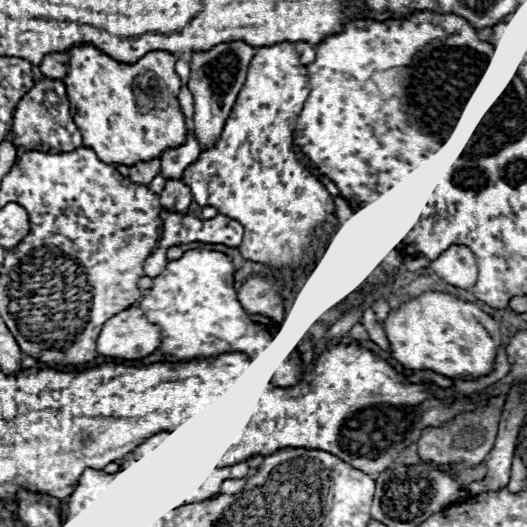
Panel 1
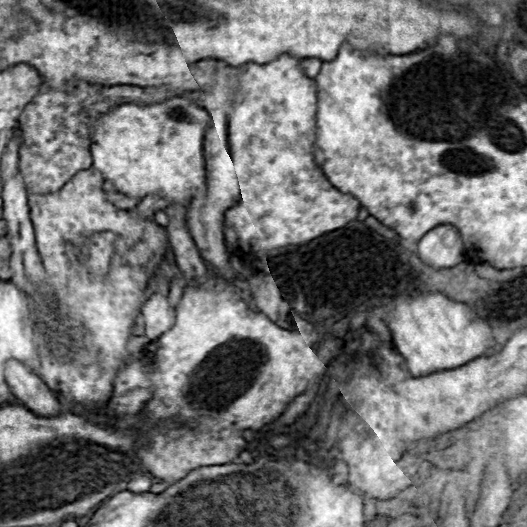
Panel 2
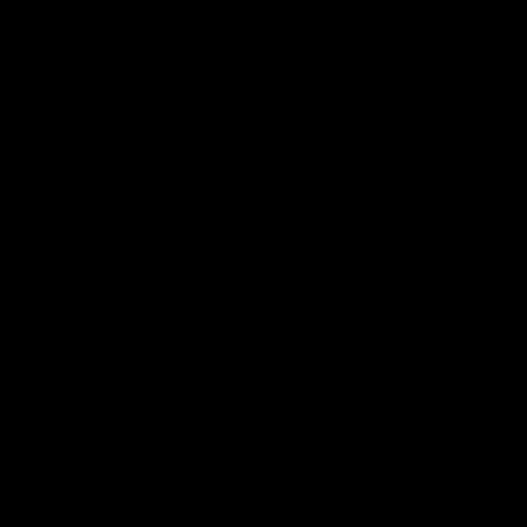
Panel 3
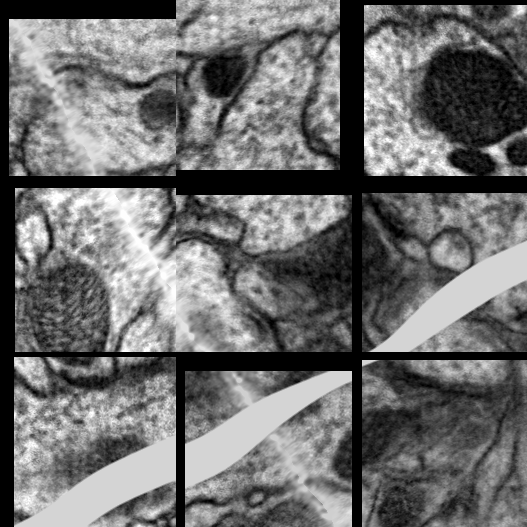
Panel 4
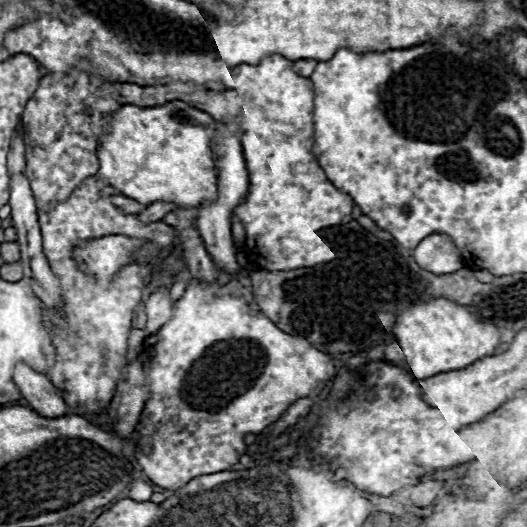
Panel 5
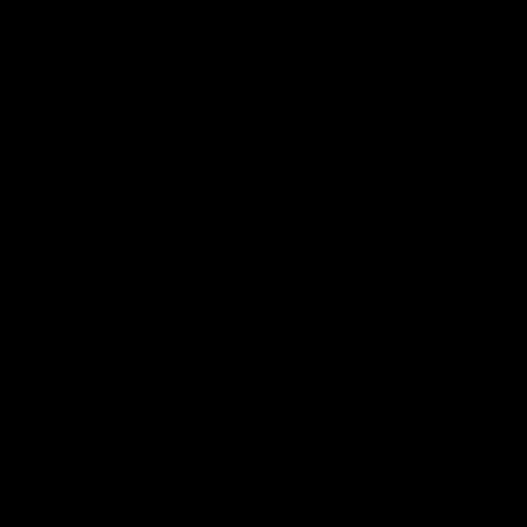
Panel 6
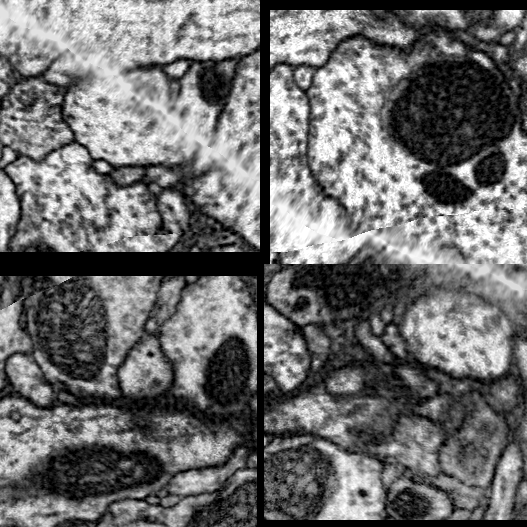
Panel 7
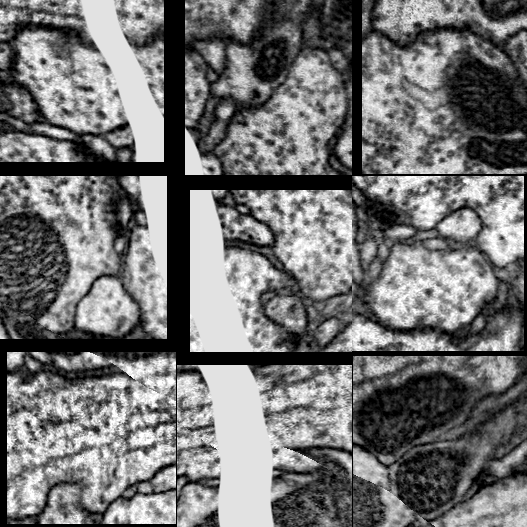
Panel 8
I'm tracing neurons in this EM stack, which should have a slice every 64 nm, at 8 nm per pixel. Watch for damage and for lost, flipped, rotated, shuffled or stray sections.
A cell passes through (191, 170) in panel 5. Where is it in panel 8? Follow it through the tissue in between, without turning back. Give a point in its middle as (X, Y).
(88, 93)

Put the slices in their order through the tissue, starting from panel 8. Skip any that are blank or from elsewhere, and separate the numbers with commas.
8, 1, 4, 7, 2, 5

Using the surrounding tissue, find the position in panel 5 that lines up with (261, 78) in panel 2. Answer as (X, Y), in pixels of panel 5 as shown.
(255, 79)

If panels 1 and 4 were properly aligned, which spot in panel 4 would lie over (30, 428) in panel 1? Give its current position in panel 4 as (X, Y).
(60, 443)

